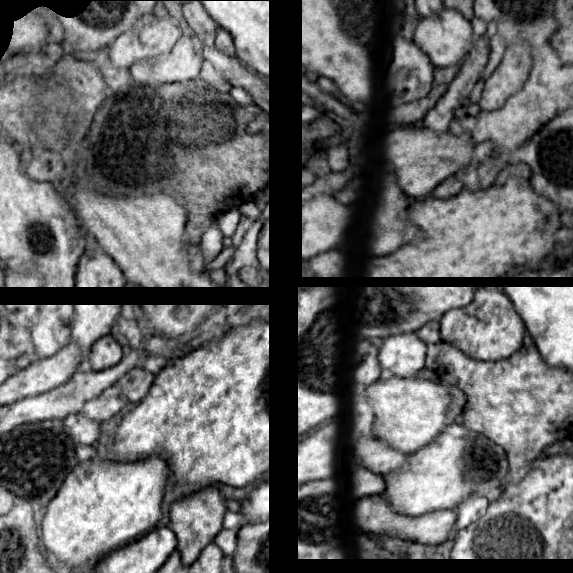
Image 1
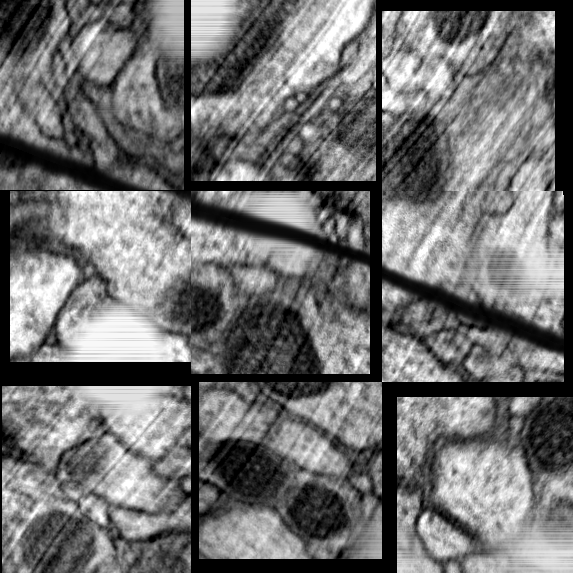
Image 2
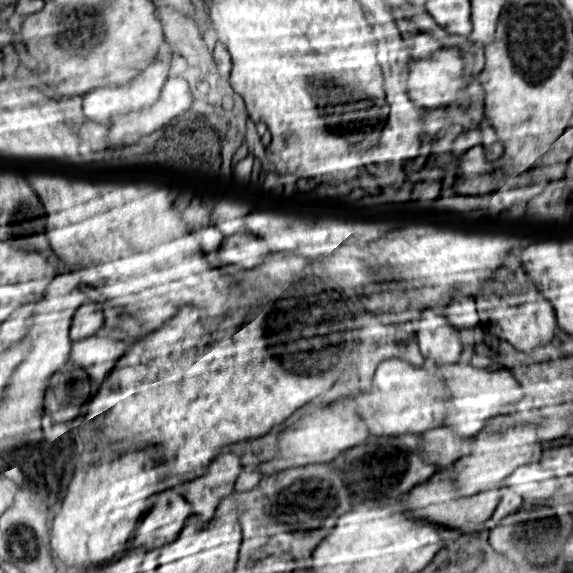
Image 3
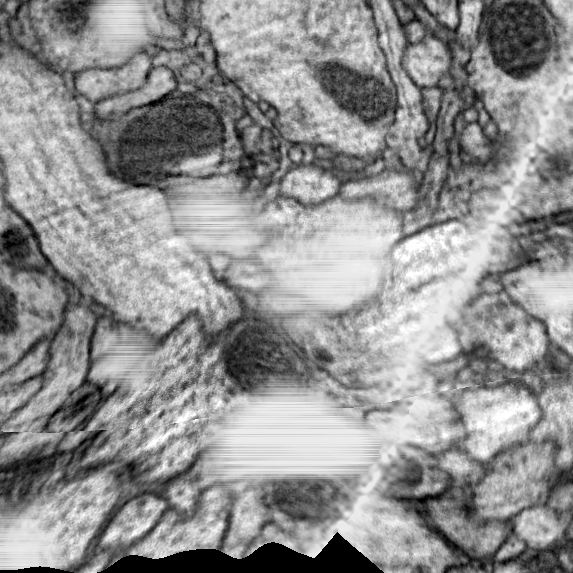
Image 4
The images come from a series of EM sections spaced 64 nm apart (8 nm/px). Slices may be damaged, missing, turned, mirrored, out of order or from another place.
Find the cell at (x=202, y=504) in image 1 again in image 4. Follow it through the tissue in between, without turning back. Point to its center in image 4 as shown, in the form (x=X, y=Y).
(x=187, y=489)

